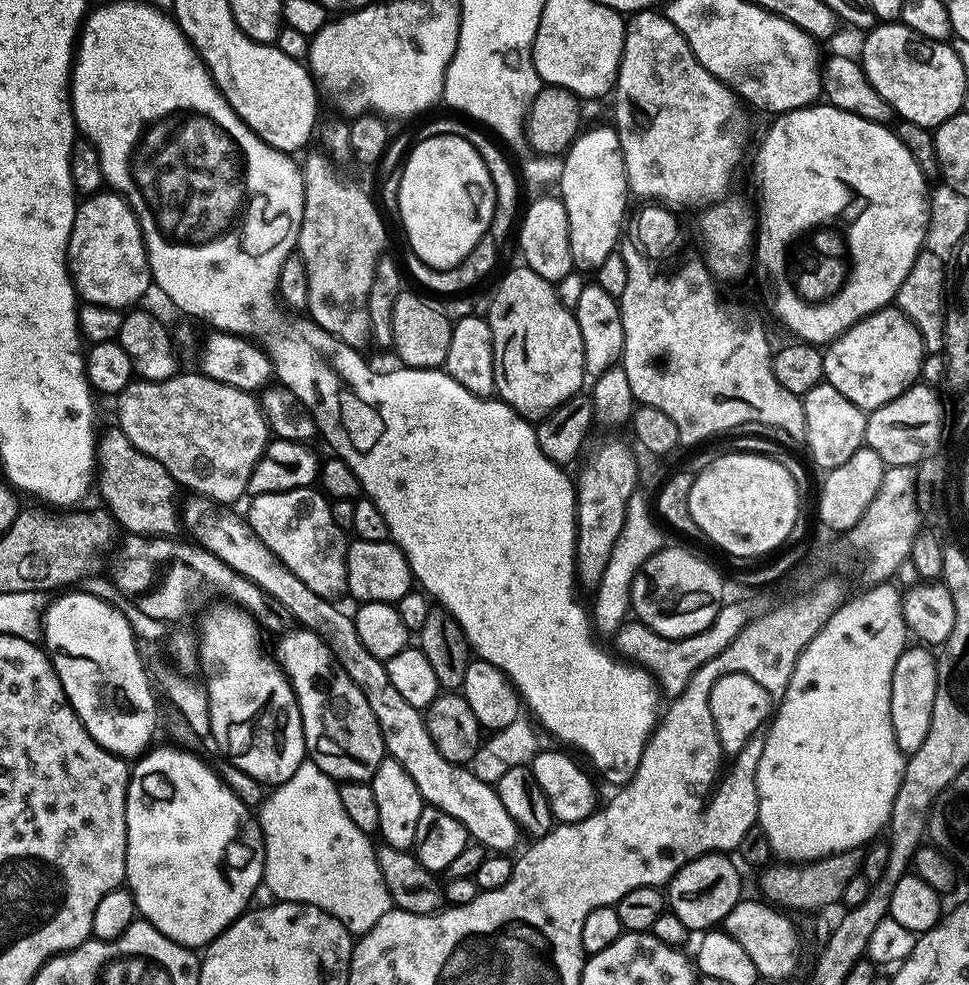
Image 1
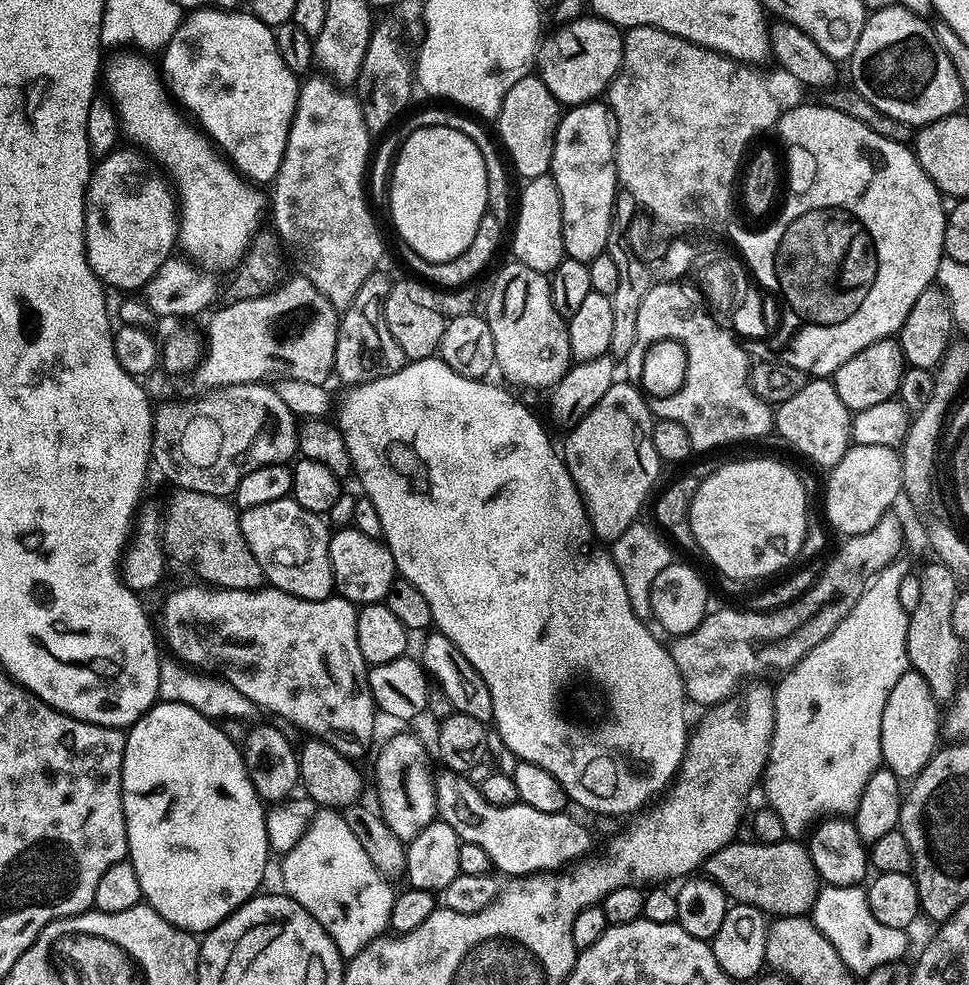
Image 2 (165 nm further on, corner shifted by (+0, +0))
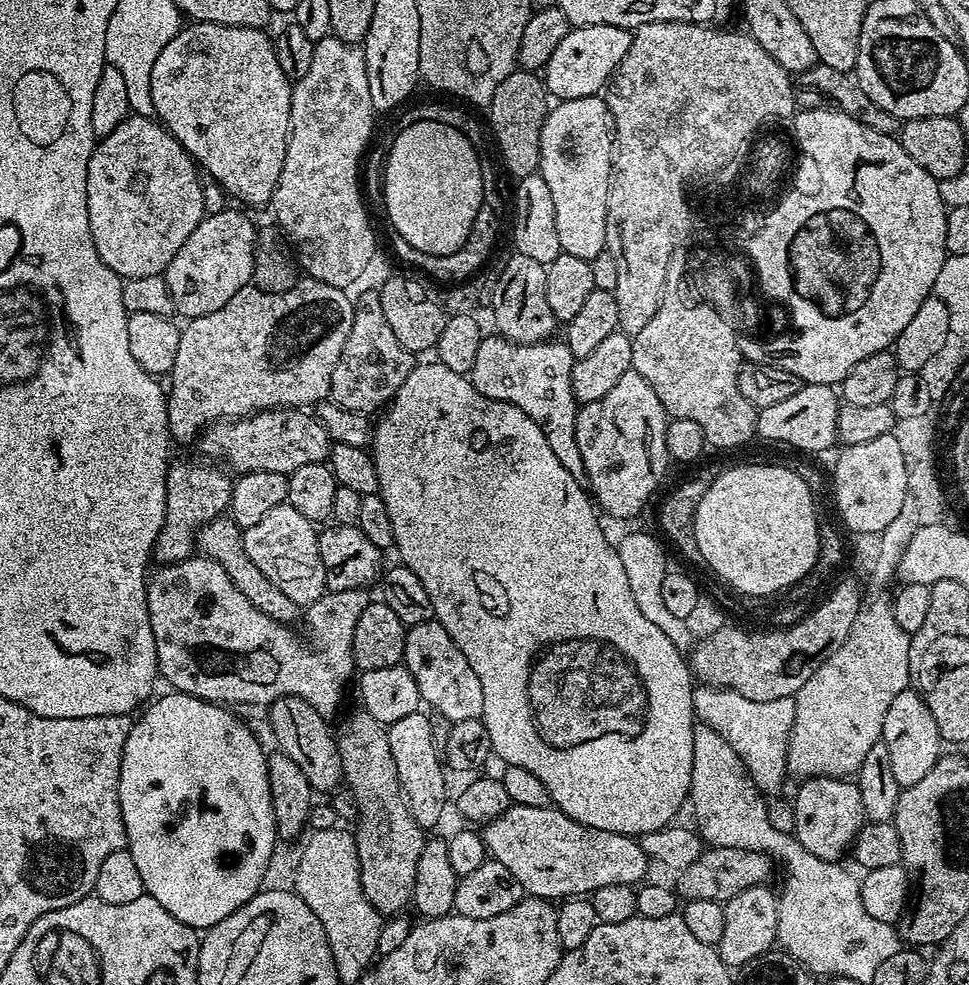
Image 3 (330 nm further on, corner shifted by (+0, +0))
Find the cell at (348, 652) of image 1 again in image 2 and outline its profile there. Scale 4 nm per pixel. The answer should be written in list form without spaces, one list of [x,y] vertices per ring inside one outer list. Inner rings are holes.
[[[441,771],[441,776],[435,777],[436,786],[436,811],[439,819],[445,820],[460,836],[465,844],[482,846],[486,854],[490,854],[492,863],[497,873],[505,872],[505,877],[531,876],[533,872],[554,872],[565,866],[579,861],[589,855],[592,844],[592,836],[575,820],[568,816],[567,811],[547,812],[546,810],[534,810],[529,804],[511,804],[510,806],[494,806],[482,798],[479,787],[471,784],[467,775],[459,772]]]

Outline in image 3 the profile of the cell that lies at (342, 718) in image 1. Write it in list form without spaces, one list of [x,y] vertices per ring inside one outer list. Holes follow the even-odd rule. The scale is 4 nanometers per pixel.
[[[193,554],[187,560],[179,560],[176,564],[166,564],[156,569],[148,577],[148,613],[150,614],[150,630],[154,630],[154,646],[156,647],[156,666],[161,677],[164,676],[172,683],[171,687],[177,692],[184,692],[187,696],[197,696],[200,700],[210,700],[213,704],[222,704],[225,706],[239,706],[241,704],[263,704],[270,706],[278,698],[283,696],[298,696],[310,702],[314,710],[325,718],[332,718],[336,712],[336,706],[344,694],[344,687],[348,684],[352,672],[354,676],[354,661],[352,659],[352,643],[354,642],[354,630],[358,626],[358,618],[362,618],[362,610],[370,602],[367,587],[354,588],[352,590],[338,590],[337,592],[325,591],[323,596],[318,597],[310,605],[312,612],[312,632],[316,635],[316,640],[320,643],[320,652],[311,652],[304,648],[304,644],[295,636],[291,627],[280,624],[262,613],[261,610],[251,604],[250,599],[234,586],[229,574],[223,569],[223,566],[216,560],[208,559],[203,554]]]

